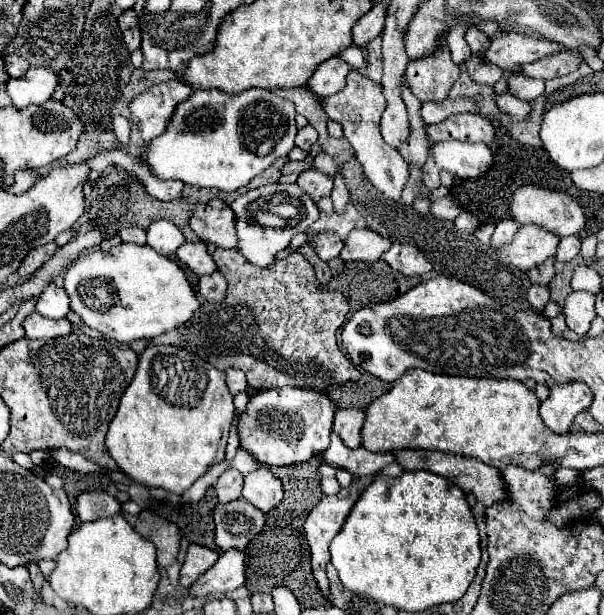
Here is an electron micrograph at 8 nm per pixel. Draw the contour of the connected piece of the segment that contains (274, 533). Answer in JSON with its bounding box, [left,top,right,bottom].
[245,459,321,593]

